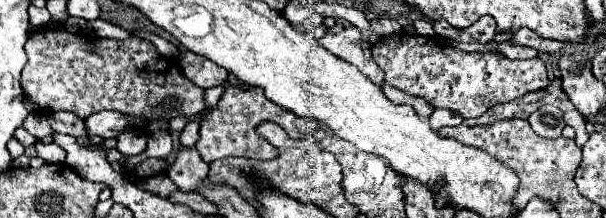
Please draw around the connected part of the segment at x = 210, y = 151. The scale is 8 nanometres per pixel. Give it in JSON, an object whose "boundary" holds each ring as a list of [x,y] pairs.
{"boundary":[[[227,87],[225,93],[221,95],[219,103],[213,107],[213,111],[209,115],[205,115],[201,119],[201,129],[199,129],[199,141],[195,145],[195,149],[199,151],[201,159],[205,163],[211,163],[215,159],[223,159],[223,157],[253,157],[253,159],[273,159],[277,157],[277,149],[271,147],[263,137],[257,135],[255,127],[261,121],[273,121],[277,125],[281,125],[289,137],[293,139],[303,139],[309,137],[311,131],[319,129],[319,123],[313,119],[303,119],[297,117],[295,113],[289,113],[287,109],[281,109],[279,105],[275,105],[273,101],[269,101],[265,97],[265,93],[259,87]]]}

